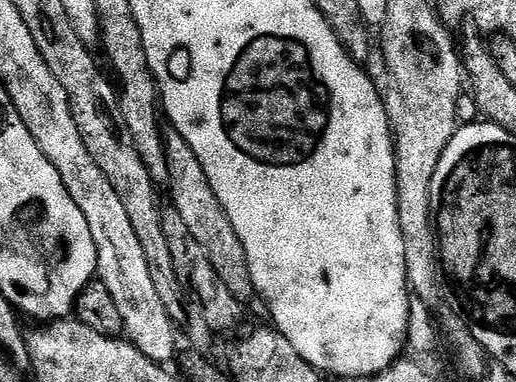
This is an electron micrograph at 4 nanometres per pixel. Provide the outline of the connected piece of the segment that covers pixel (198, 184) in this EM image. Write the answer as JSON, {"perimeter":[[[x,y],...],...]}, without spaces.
{"perimeter":[[[171,130],[164,135],[164,150],[167,162],[166,185],[173,200],[173,210],[181,218],[193,238],[201,243],[213,268],[217,270],[222,281],[233,290],[250,279],[248,274],[247,259],[240,240],[236,238],[235,231],[224,213],[208,178],[200,166],[199,160],[193,150],[178,132]]]}

